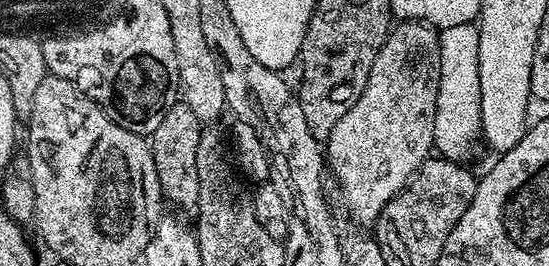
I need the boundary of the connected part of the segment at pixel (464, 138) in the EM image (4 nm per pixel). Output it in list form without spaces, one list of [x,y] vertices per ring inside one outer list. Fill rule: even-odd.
[[[474,23],[440,31],[441,79],[438,80],[437,112],[434,113],[434,149],[444,158],[463,162],[482,129],[480,120],[480,76],[477,48],[479,29]]]

